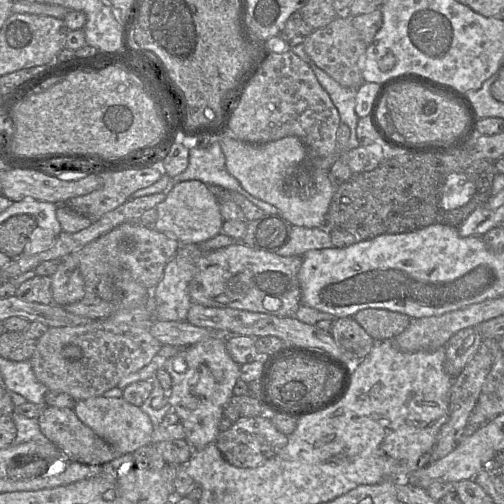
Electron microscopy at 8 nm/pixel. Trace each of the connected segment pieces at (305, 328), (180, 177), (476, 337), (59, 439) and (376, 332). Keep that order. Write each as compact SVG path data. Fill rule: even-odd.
M192 303L188 310L186 321L198 327L226 330L233 335L247 335L253 338L276 336L282 339L286 343L285 345L323 350L351 366L356 362L355 355L338 345L329 332L323 332L315 325L301 322L292 316L279 317L236 308L208 307Z
M220 142L212 143L206 148L194 147L189 149L189 163L185 171L172 178L162 191L166 194L179 182L185 180L200 180L209 187L222 187L236 191L250 202L262 209L266 214L280 214L279 210L263 200L248 193L240 182L226 168L225 156Z
M468 327L455 333L445 345L445 371L450 378L457 378L482 344L483 337L476 327Z
M45 406L38 418L38 424L43 435L72 461L89 466L104 465L121 455L112 445L82 423L72 409Z
M377 308L360 310L353 319L374 340L394 339L411 322L411 318L405 314Z

